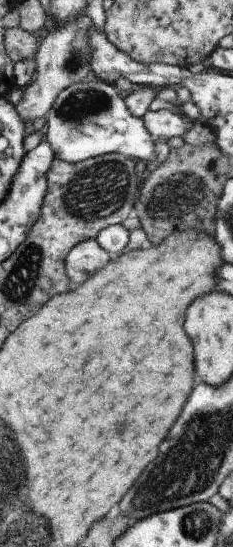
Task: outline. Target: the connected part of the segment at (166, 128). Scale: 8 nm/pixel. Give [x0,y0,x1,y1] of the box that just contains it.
[143,109,195,140]

